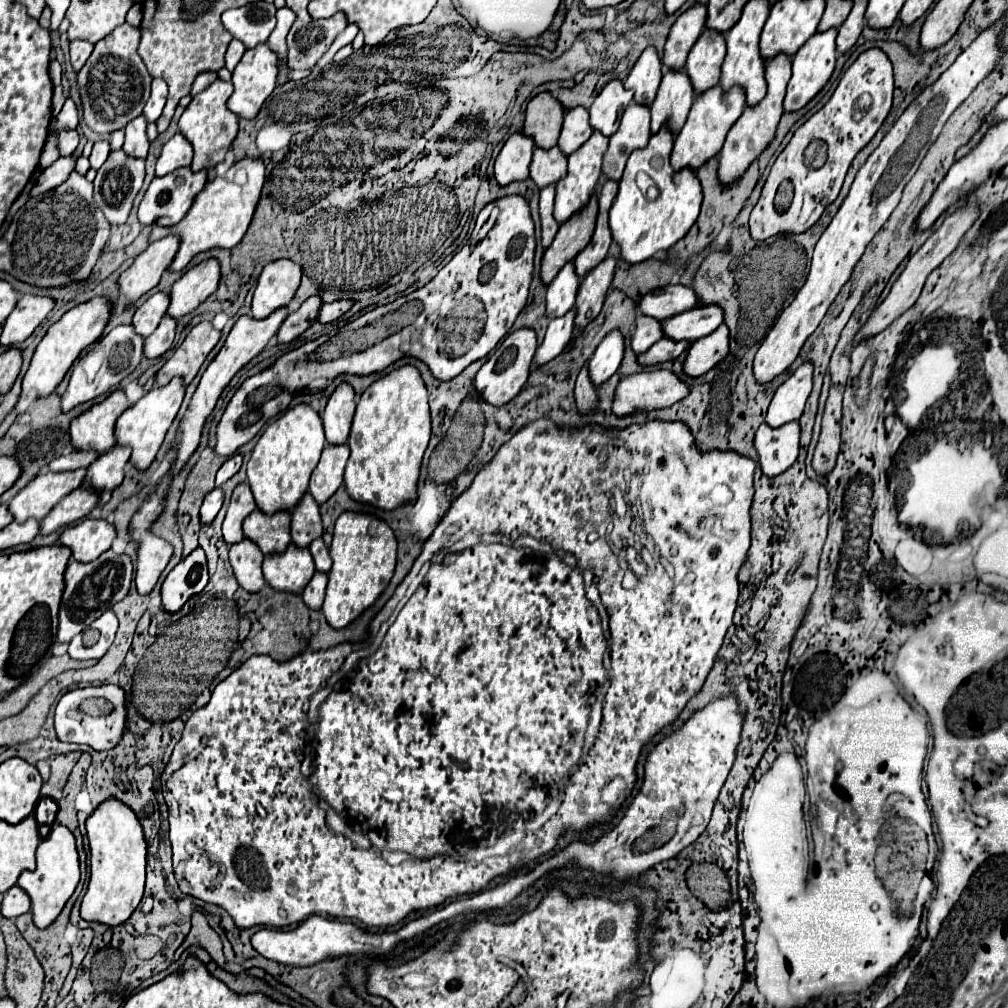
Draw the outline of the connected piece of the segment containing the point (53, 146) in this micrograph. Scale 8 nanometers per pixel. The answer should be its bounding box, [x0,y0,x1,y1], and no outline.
[41,137,59,167]

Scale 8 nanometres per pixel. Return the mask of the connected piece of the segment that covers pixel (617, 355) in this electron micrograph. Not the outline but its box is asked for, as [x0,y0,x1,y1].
[587,333,625,387]

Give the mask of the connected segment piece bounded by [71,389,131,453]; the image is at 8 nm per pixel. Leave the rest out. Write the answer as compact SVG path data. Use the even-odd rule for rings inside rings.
M123 389L113 391L103 403L93 405L89 411L79 415L71 425L71 437L75 449L95 449L105 453L115 447L115 421L119 415L131 407Z

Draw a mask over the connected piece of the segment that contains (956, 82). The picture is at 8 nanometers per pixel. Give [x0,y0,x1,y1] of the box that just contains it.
[753,21,1005,383]

